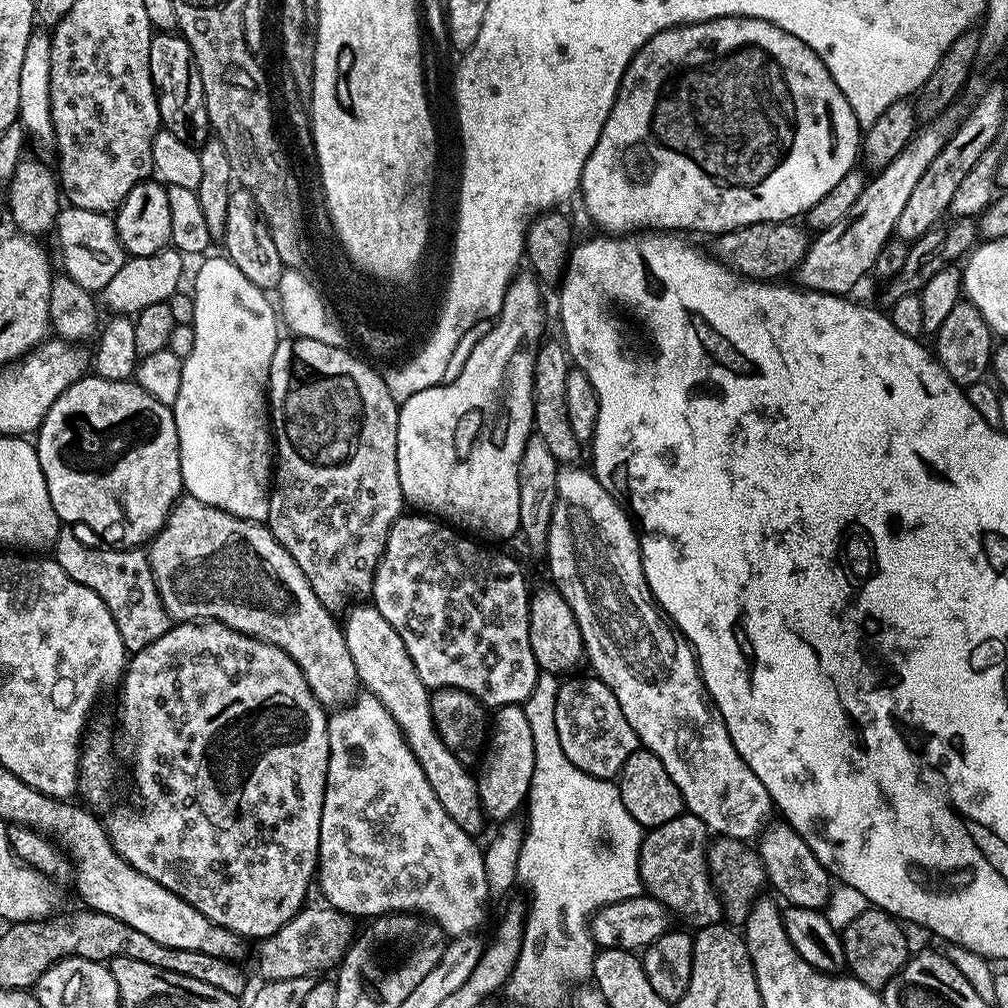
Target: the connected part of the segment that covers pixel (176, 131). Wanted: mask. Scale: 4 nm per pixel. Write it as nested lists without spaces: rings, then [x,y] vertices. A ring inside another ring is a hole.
[[[175,31],[153,35],[150,42],[150,74],[156,87],[156,101],[163,131],[174,134],[178,142],[193,146],[205,144],[210,138],[208,111],[202,94],[202,78],[194,62],[194,54],[183,36]]]

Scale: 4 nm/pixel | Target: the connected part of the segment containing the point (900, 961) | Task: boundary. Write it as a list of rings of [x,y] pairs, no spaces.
[[[865,907],[865,912],[860,912],[845,928],[842,928],[844,942],[844,962],[852,980],[862,982],[868,988],[883,990],[884,987],[902,970],[902,966],[908,961],[910,949],[908,949],[908,936],[903,932],[901,921],[888,915],[881,908]]]

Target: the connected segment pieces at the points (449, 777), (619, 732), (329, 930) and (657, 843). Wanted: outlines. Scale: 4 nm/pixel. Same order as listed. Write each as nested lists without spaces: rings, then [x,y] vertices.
[[[357,603],[344,618],[342,627],[346,650],[350,650],[350,658],[354,658],[357,681],[369,695],[376,696],[386,710],[390,710],[390,718],[398,722],[414,758],[418,758],[422,772],[426,774],[426,782],[430,782],[446,814],[450,814],[450,818],[454,818],[462,830],[479,834],[486,825],[486,817],[476,776],[468,773],[464,765],[467,763],[450,751],[446,742],[442,742],[430,710],[430,689],[424,685],[422,678],[418,678],[418,670],[406,650],[406,642],[398,638],[398,630],[394,630],[394,626],[390,626],[390,622],[386,622],[386,618],[382,618],[382,614],[371,603]]]
[[[595,675],[580,676],[577,680],[568,678],[558,690],[558,698],[554,706],[554,722],[558,726],[558,742],[578,766],[586,774],[596,776],[600,780],[612,780],[619,777],[622,766],[630,754],[641,747],[634,726],[626,722],[626,714],[622,714],[622,706],[618,706],[618,698]]]
[[[322,906],[302,908],[286,926],[259,943],[258,970],[263,979],[289,980],[314,976],[320,974],[316,972],[335,967],[343,959],[356,934],[355,921],[331,906]]]
[[[685,810],[678,818],[670,818],[670,822],[662,822],[662,826],[647,829],[640,847],[640,883],[643,891],[664,904],[673,917],[681,916],[686,923],[693,924],[693,929],[696,930],[714,926],[724,920],[724,907],[708,873],[709,843],[710,829],[704,825],[702,818]]]

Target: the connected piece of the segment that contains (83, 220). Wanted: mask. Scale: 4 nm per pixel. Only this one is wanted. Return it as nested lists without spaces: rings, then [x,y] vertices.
[[[61,207],[56,219],[55,236],[56,244],[60,247],[60,260],[64,263],[63,271],[87,292],[99,293],[108,285],[110,278],[122,270],[126,253],[118,238],[115,219],[109,213]]]

